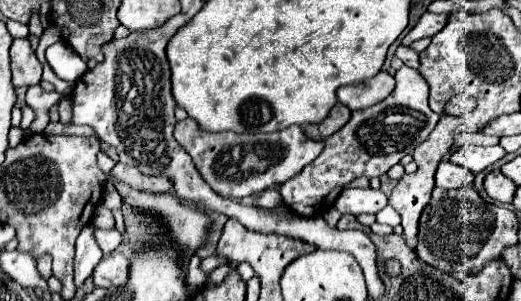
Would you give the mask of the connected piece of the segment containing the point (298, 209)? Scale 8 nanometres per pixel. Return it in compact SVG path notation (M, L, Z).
M403 65L395 73L395 81L397 85L389 97L373 107L353 111L347 125L343 125L339 133L327 137L323 153L297 177L285 181L279 187L283 203L293 213L299 213L301 217L315 217L325 213L329 207L333 207L335 199L347 183L361 175L369 179L385 175L389 167L399 163L407 153L413 153L413 149L429 137L439 121L439 115L429 109L427 81L417 69L411 69L407 65Z

